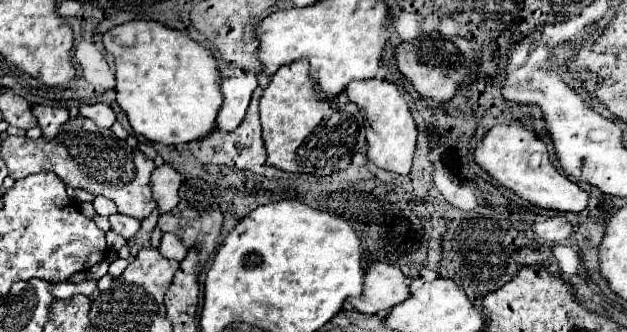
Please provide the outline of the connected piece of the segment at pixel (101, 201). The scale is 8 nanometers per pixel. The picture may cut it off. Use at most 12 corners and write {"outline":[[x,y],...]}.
{"outline":[[101,198],[93,200],[97,214],[111,216],[117,212],[115,202]]}

